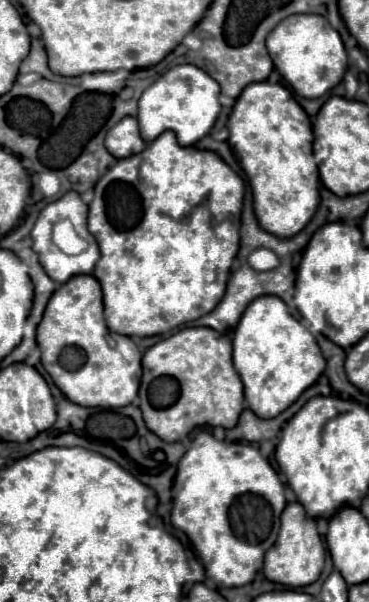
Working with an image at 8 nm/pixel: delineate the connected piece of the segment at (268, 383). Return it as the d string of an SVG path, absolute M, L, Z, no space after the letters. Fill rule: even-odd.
M278 296L256 298L244 310L234 330L234 368L244 382L244 404L258 418L274 418L284 412L326 368L316 338L302 326Z

